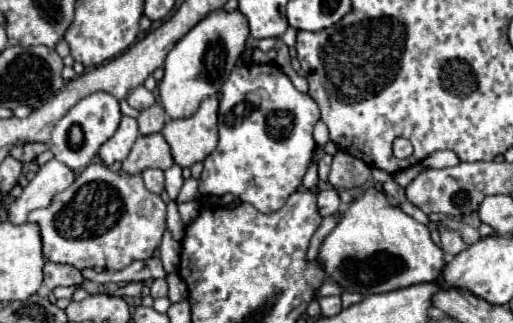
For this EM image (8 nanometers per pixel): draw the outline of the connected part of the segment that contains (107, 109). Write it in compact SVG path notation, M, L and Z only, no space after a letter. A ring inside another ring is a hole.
M105 92L91 94L91 96L83 98L81 102L77 102L77 104L55 124L53 136L51 136L53 142L51 142L49 146L51 146L51 150L53 150L53 154L55 154L55 158L57 158L59 162L63 162L63 164L65 164L67 168L71 168L73 172L79 172L79 170L83 170L85 166L89 166L89 162L95 158L99 146L101 146L103 142L107 142L107 140L115 134L115 130L117 130L117 126L119 126L119 120L121 120L119 102L117 102L111 94L105 94ZM73 124L81 126L81 130L83 130L83 144L81 144L77 150L71 150L71 148L69 148L69 128L71 128Z

